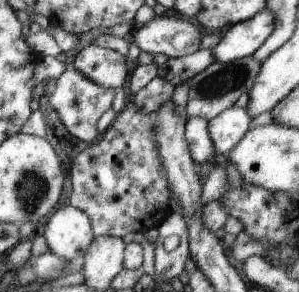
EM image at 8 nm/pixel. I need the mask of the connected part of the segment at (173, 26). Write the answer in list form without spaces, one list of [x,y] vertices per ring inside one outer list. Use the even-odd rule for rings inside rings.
[[[156,17],[136,29],[131,37],[140,51],[158,55],[164,53],[169,58],[179,58],[185,53],[198,50],[203,36],[198,27],[187,20],[176,17]]]

